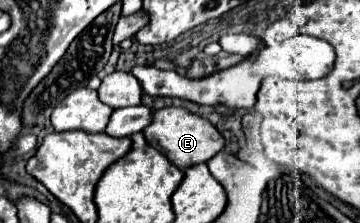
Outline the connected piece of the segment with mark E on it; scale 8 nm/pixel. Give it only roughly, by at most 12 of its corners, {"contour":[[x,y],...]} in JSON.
{"contour":[[177,106],[143,130],[179,170],[225,146],[209,120]]}

